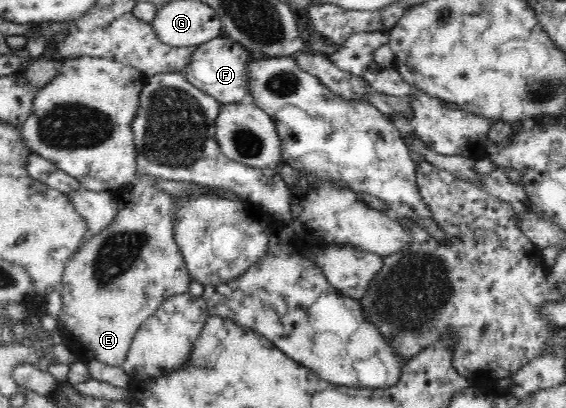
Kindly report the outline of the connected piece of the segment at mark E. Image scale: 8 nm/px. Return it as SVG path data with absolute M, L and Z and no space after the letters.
M141 175L137 185L120 191L115 221L97 236L84 241L65 264L61 279L63 307L58 321L69 331L69 339L73 337L76 343L83 345L85 362L97 360L109 366L122 367L142 323L159 309L166 298L187 292L193 280L173 234L177 198L153 186L160 180L159 177Z

